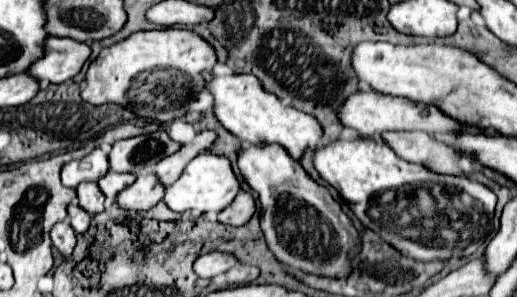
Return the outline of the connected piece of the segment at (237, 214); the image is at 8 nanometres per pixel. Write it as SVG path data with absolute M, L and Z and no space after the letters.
M240 191L240 195L234 199L232 205L228 205L220 215L218 215L218 221L224 223L224 225L232 225L232 227L240 227L244 223L248 223L252 219L256 211L256 203L252 199L250 193L246 191Z

